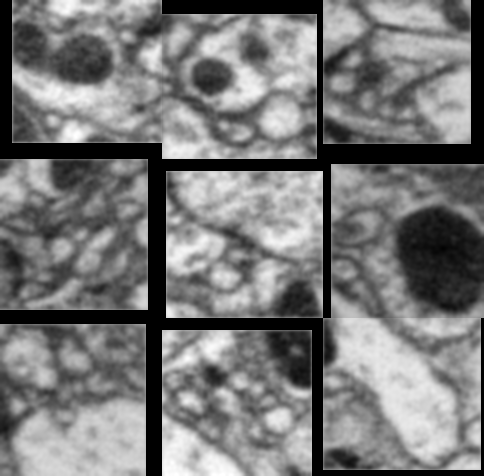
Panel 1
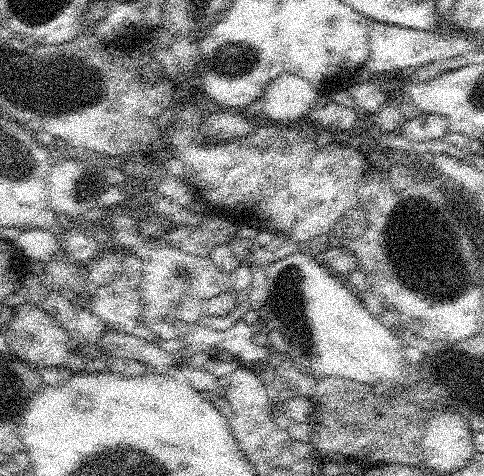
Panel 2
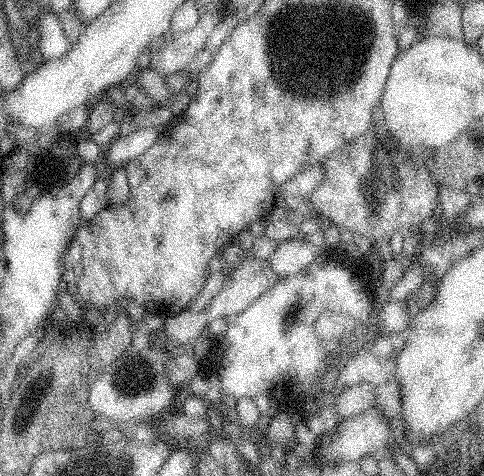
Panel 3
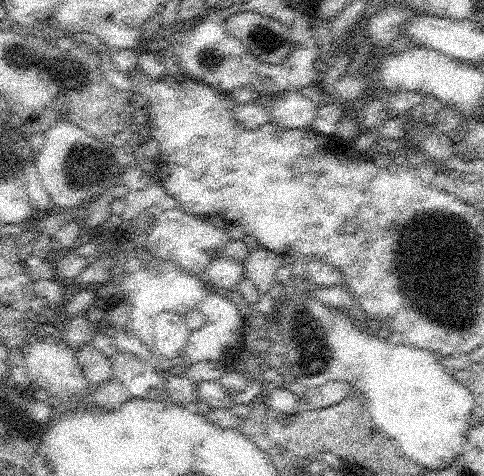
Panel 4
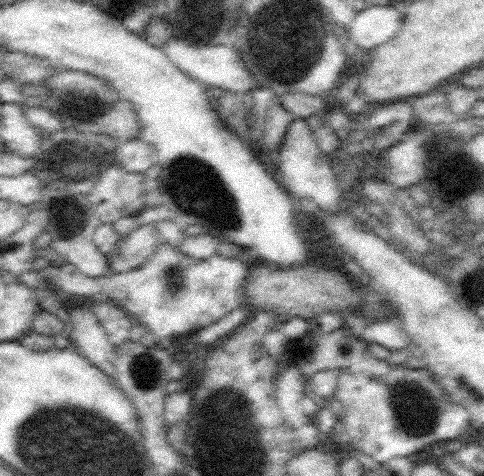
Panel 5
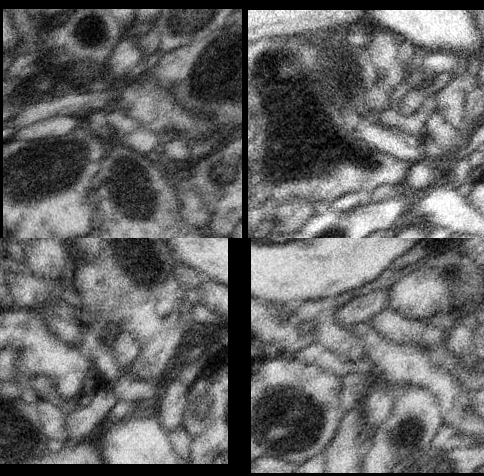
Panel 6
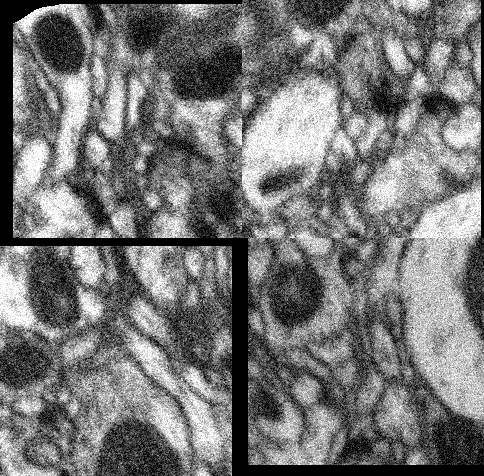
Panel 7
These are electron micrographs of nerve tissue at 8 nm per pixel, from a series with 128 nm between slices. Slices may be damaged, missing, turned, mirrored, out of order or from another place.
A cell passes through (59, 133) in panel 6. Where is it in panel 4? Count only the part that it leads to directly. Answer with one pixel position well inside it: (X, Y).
(290, 109)

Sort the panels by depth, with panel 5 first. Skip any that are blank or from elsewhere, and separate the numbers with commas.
5, 6, 7, 2, 1, 4, 3

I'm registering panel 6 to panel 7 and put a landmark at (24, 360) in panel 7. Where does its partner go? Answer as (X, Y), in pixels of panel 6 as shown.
(125, 188)

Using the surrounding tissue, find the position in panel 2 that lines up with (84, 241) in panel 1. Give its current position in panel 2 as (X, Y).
(103, 247)

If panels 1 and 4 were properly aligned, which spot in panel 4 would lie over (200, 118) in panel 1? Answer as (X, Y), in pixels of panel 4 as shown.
(206, 105)

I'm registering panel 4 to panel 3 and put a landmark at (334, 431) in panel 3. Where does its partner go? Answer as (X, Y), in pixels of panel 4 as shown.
(70, 363)

